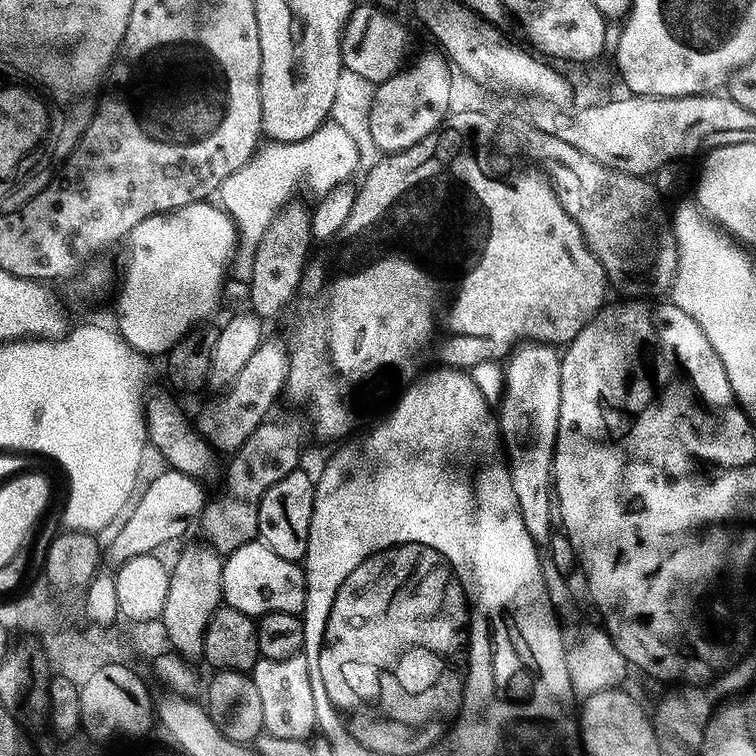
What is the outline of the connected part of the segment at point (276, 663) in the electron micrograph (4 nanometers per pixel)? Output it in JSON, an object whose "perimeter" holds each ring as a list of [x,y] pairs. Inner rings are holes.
{"perimeter":[[[302,654],[281,660],[257,659],[250,675],[258,690],[258,698],[262,698],[262,722],[267,735],[308,740],[317,731],[318,709],[314,706],[314,689],[310,686],[308,663]]]}

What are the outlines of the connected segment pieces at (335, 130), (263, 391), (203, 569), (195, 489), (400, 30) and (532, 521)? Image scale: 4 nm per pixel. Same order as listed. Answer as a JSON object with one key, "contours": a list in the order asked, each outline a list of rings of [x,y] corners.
{"contours":[[[[325,122],[305,140],[295,140],[289,144],[265,143],[251,160],[220,184],[218,204],[231,216],[239,235],[243,239],[245,236],[249,242],[255,242],[262,238],[266,226],[270,226],[272,219],[295,197],[292,195],[299,188],[308,185],[310,191],[323,194],[334,186],[351,181],[359,168],[358,148],[354,139],[342,130],[342,126]]],[[[265,339],[259,346],[258,350],[254,350],[254,354],[250,358],[250,362],[246,362],[246,366],[242,366],[242,374],[238,374],[238,378],[234,378],[234,382],[229,384],[227,388],[219,393],[217,400],[212,400],[200,412],[200,417],[195,417],[194,427],[217,453],[236,452],[240,447],[248,444],[250,434],[254,434],[254,430],[258,430],[260,424],[265,423],[269,419],[272,407],[276,404],[276,399],[282,396],[284,392],[284,384],[288,380],[288,346],[282,339],[271,340]]],[[[188,544],[180,552],[176,561],[171,561],[168,577],[170,590],[166,590],[166,606],[163,621],[166,626],[169,645],[179,652],[185,660],[192,662],[204,654],[204,635],[210,618],[221,607],[224,591],[222,590],[222,570],[224,560],[211,544]]],[[[175,470],[163,471],[149,482],[144,493],[139,493],[140,501],[138,496],[130,511],[123,517],[124,525],[122,520],[119,527],[111,533],[112,541],[103,545],[102,560],[105,565],[109,564],[109,569],[121,568],[126,562],[130,562],[130,558],[153,555],[160,550],[156,548],[178,539],[191,524],[193,527],[199,521],[206,503],[204,488],[200,485],[203,483],[195,476],[187,476]]],[[[357,3],[342,34],[342,62],[359,77],[368,78],[374,85],[381,84],[405,67],[411,44],[412,36],[402,21],[395,20],[379,6],[371,8],[368,4]]],[[[524,342],[512,349],[503,365],[504,396],[498,407],[500,438],[506,453],[510,482],[514,482],[514,494],[518,494],[518,506],[522,510],[522,522],[530,530],[530,538],[537,546],[548,546],[554,533],[554,481],[552,459],[556,453],[558,414],[562,398],[561,353],[551,344]]]]}

